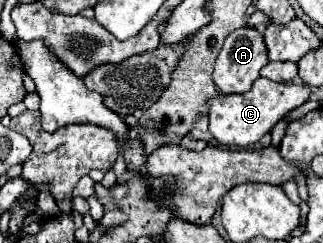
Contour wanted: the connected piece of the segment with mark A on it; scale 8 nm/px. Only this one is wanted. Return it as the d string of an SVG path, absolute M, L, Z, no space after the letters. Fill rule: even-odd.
M249 26L239 28L225 38L223 50L219 52L217 62L215 62L213 82L221 94L243 94L259 78L259 70L267 62L269 62L269 58L267 58L267 48L265 48L263 36L255 28L249 28Z

